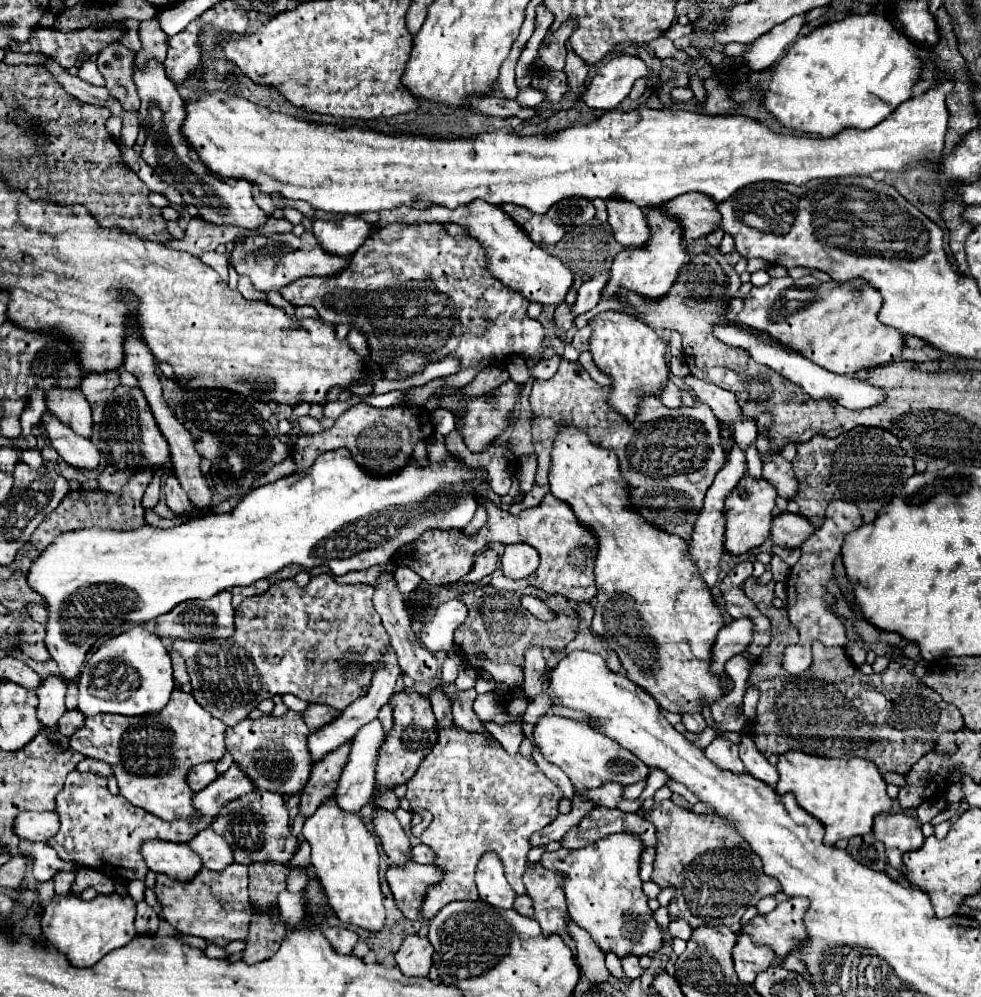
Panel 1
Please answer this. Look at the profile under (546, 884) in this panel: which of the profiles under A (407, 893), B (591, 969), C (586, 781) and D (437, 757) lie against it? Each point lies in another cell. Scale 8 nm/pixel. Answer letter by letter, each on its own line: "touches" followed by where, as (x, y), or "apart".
A: apart
B: touches (571, 936)
C: apart
D: touches (522, 879)

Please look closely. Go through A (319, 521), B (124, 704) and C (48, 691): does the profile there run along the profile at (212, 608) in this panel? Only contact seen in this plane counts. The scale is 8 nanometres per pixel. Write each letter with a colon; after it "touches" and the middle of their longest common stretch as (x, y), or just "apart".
A: touches (193, 599)
B: touches (160, 637)
C: apart

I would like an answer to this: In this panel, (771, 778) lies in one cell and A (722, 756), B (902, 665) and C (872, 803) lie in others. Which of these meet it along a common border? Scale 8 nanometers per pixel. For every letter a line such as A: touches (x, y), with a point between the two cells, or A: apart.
A: touches (740, 758)
B: touches (756, 743)
C: touches (778, 775)

